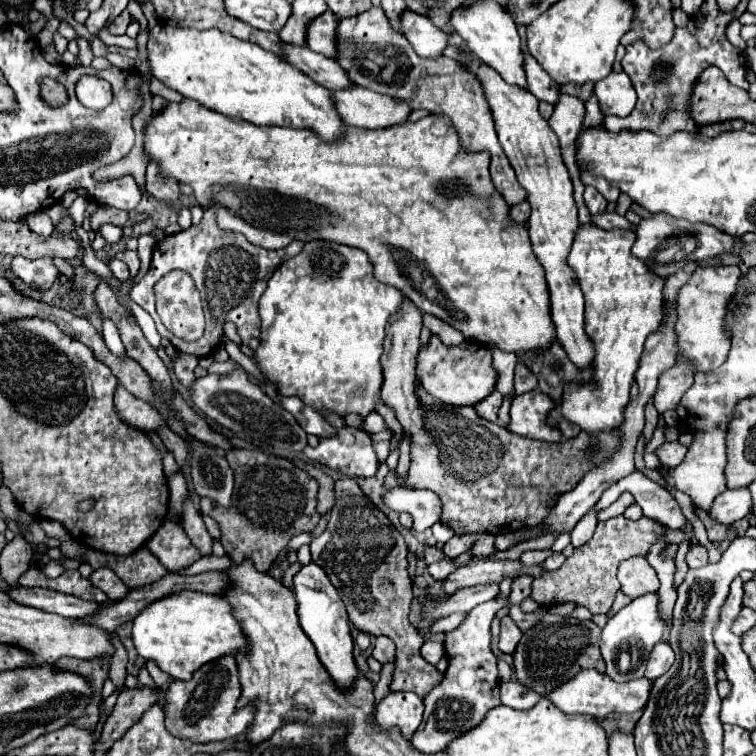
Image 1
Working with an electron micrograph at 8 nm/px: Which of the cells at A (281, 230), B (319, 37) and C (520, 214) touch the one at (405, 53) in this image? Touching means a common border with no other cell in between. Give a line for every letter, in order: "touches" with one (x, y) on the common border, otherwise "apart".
A: touches (488, 167)
B: touches (337, 39)
C: touches (518, 203)

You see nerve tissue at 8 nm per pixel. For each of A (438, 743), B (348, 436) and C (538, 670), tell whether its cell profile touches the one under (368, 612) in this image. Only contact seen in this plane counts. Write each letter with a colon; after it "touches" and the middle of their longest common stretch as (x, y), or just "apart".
A: touches (433, 688)
B: touches (350, 476)
C: apart

